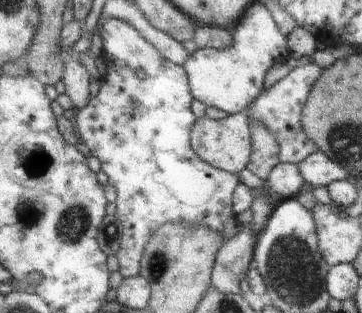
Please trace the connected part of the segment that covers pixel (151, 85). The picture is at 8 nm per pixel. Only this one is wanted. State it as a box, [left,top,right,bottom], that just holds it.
[73,18,241,279]

